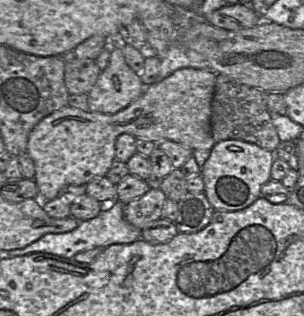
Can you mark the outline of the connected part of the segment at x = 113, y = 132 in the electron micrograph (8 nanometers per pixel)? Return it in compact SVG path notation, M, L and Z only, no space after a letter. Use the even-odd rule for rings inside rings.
M182 68L147 86L139 98L116 114L83 111L66 106L43 118L30 132L27 147L27 153L35 165L34 181L39 189L40 201L45 204L57 198L59 191L66 186L87 185L95 178L106 176L116 158L116 141L121 134L130 134L154 143L173 141L191 150L211 150L216 143L210 125L216 75L211 70Z

